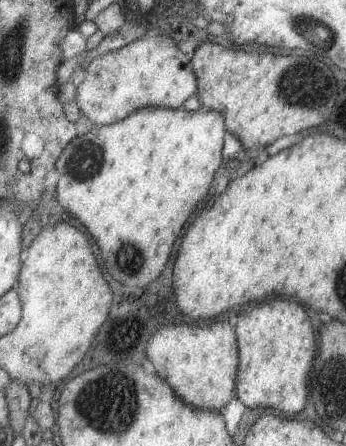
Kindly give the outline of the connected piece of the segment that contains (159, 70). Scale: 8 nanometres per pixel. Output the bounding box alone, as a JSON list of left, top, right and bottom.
[76,33,199,126]

